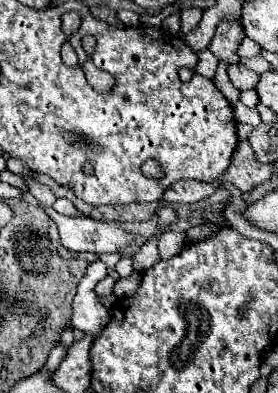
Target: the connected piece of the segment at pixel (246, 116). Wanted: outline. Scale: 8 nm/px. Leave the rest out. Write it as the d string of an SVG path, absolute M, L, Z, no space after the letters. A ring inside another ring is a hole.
M238 102L234 106L234 118L236 122L242 124L250 124L250 126L258 126L260 124L260 116L256 108L246 108L242 102Z

